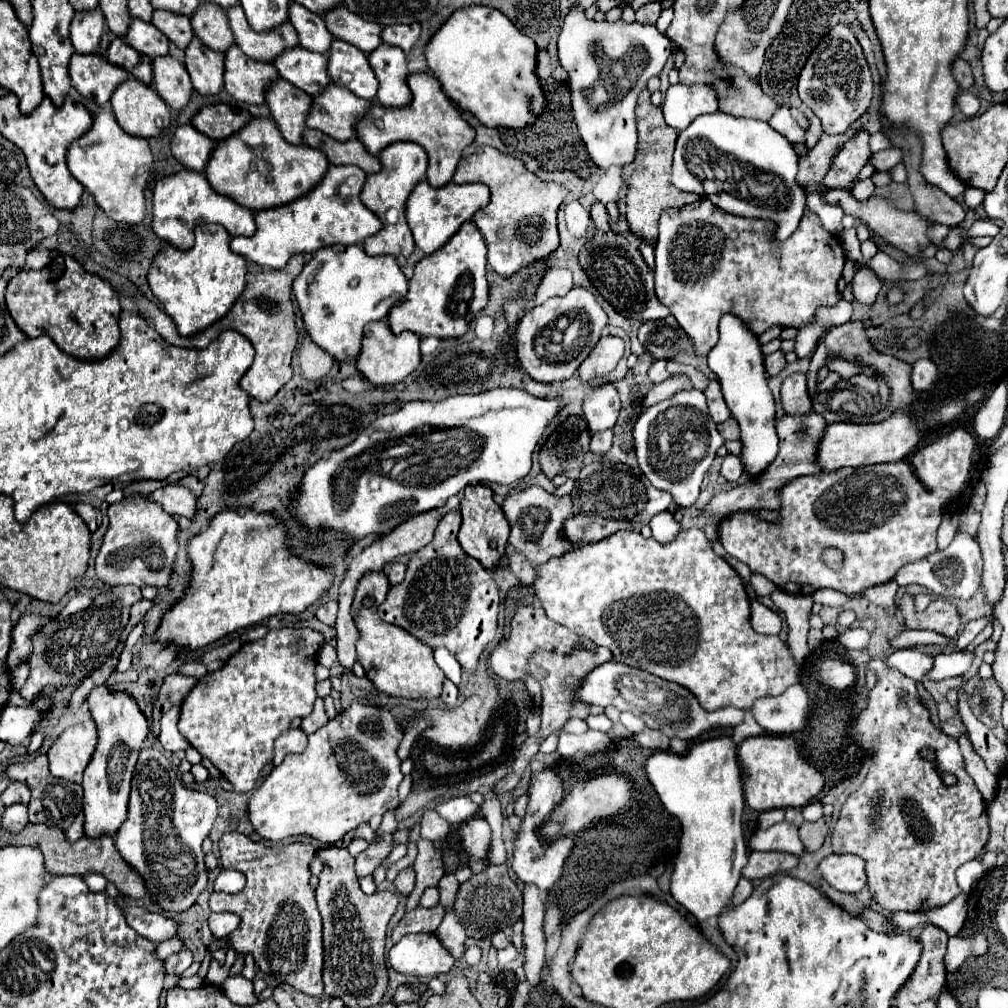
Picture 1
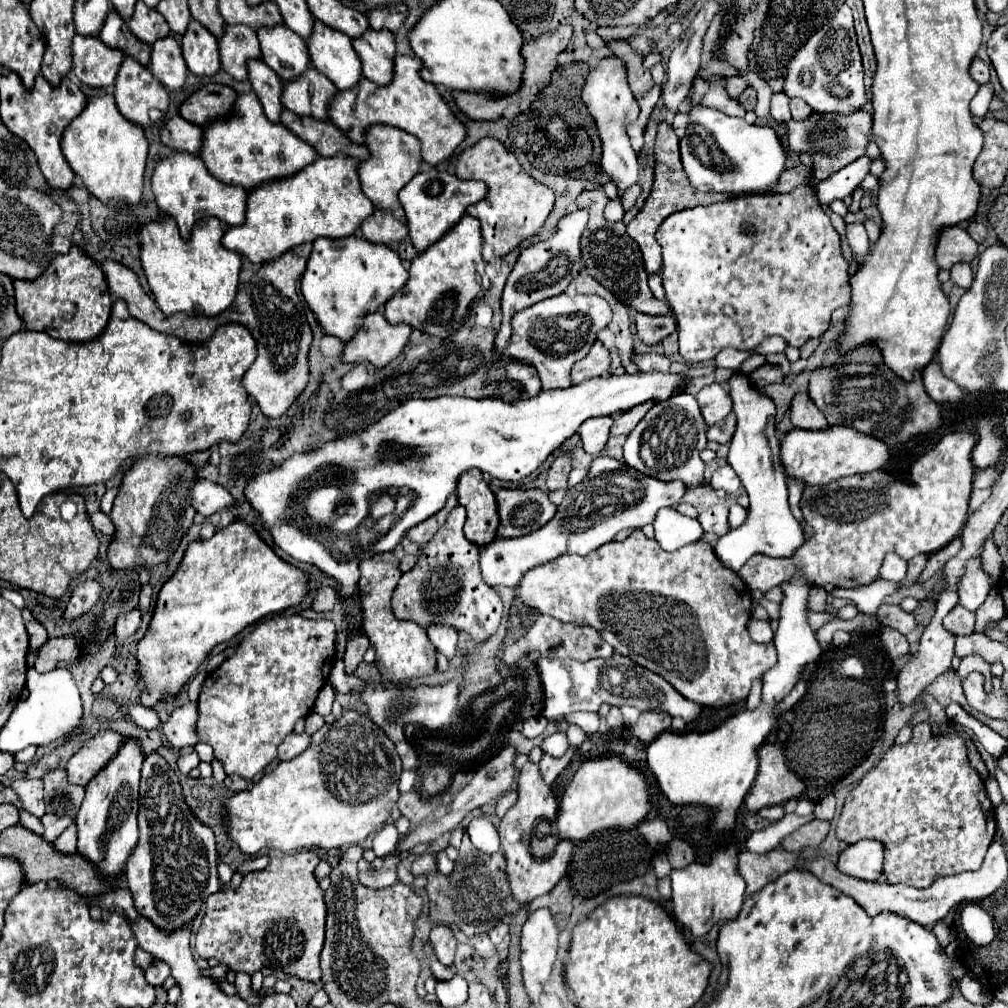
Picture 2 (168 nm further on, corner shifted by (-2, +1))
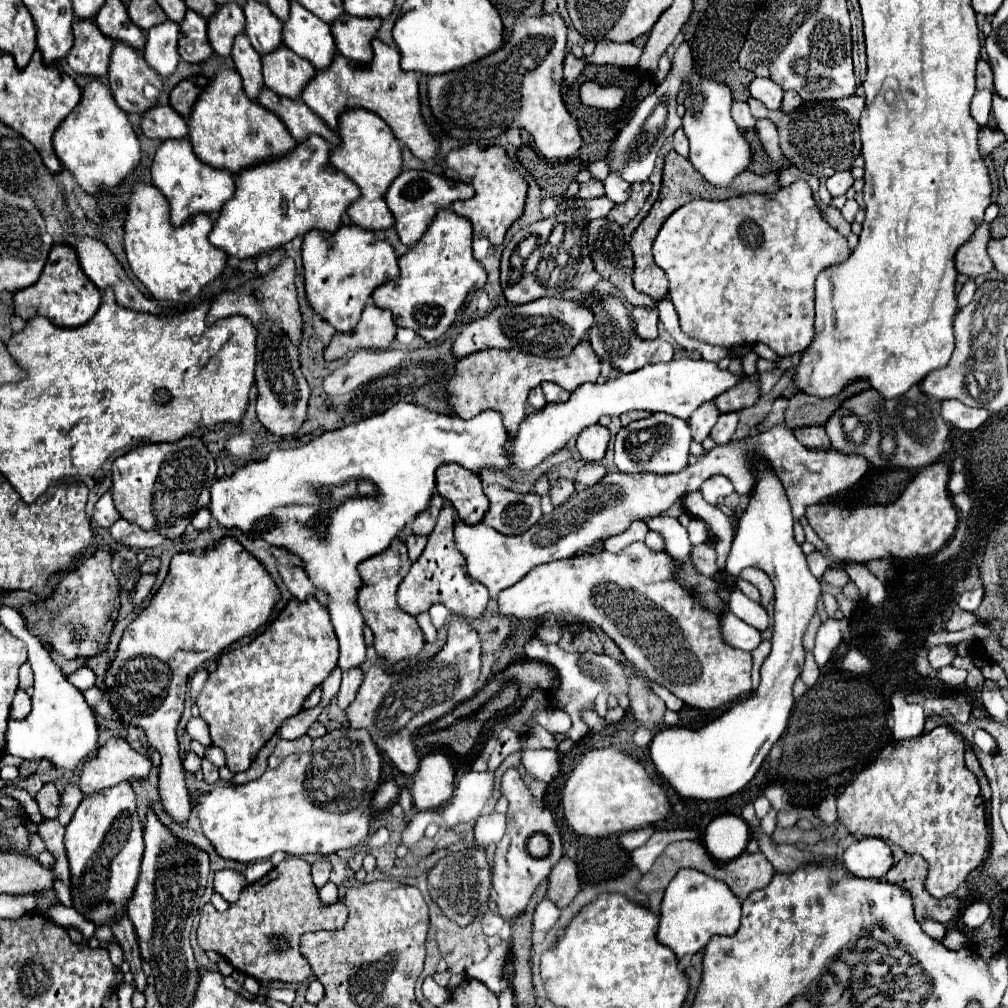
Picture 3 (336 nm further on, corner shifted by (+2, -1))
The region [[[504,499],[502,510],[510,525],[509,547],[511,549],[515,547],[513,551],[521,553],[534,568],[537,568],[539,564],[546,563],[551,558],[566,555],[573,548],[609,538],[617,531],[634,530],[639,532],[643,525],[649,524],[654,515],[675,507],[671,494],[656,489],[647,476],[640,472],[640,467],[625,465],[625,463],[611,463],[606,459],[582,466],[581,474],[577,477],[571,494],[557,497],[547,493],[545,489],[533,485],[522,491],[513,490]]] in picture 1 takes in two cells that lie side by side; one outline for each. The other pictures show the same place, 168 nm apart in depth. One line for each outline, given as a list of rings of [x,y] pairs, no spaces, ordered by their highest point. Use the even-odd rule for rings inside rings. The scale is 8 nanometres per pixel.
[[[606,459],[582,466],[581,474],[577,477],[575,487],[573,487],[570,495],[572,497],[573,517],[563,522],[562,534],[574,544],[574,548],[602,541],[617,531],[634,530],[639,532],[643,525],[649,524],[654,515],[675,507],[671,494],[656,489],[647,479],[647,476],[640,472],[640,467],[625,465],[625,463],[611,463]]]
[[[533,485],[522,491],[520,489],[513,490],[504,499],[502,510],[510,525],[510,534],[508,537],[509,547],[511,549],[515,547],[513,551],[521,553],[534,568],[537,568],[539,564],[546,563],[551,558],[559,558],[561,555],[566,555],[569,551],[573,550],[574,544],[562,534],[563,522],[573,517],[572,497],[570,494],[557,497],[551,495],[551,493],[547,493],[541,487]]]

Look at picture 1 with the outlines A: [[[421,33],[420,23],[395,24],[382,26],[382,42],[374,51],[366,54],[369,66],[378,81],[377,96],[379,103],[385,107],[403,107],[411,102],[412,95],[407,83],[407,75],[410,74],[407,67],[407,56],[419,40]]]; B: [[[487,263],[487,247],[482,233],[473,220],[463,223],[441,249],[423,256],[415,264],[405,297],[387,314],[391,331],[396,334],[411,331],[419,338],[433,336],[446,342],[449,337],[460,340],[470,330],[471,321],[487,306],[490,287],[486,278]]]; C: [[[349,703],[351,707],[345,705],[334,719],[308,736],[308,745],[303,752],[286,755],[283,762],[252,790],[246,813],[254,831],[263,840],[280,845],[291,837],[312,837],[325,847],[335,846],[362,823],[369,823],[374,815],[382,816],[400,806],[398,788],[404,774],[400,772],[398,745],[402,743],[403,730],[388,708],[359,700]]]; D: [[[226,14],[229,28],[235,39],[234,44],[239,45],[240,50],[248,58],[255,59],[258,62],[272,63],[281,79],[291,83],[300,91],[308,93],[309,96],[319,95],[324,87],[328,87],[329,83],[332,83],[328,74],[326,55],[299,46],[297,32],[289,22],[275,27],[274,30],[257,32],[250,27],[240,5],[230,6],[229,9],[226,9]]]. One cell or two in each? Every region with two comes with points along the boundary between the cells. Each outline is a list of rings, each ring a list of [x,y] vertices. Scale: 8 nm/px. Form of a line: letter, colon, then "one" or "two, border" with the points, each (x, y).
A: two, border (382, 42), (388, 42), (391, 45), (397, 46), (405, 54)
B: one
C: one
D: two, border (298, 46), (295, 45), (284, 49), (273, 60), (272, 64)

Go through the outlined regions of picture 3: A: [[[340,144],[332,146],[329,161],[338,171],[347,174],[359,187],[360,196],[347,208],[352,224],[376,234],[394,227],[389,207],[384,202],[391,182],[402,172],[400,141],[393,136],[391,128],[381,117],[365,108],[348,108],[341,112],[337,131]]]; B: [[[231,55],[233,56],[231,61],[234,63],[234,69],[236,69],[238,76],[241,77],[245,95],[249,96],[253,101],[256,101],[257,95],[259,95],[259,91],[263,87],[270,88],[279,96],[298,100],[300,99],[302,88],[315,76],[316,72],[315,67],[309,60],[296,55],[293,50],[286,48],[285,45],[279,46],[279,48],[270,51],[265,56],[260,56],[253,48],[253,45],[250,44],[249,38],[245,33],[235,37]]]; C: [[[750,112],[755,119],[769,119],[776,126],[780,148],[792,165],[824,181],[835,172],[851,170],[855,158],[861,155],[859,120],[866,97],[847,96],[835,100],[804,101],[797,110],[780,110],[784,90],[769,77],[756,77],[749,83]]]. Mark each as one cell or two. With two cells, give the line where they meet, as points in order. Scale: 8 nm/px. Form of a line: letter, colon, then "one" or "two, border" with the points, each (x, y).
A: one
B: two, border (262, 56), (260, 58), (261, 75), (265, 86)
C: two, border (750, 97), (757, 99), (768, 109), (779, 110)

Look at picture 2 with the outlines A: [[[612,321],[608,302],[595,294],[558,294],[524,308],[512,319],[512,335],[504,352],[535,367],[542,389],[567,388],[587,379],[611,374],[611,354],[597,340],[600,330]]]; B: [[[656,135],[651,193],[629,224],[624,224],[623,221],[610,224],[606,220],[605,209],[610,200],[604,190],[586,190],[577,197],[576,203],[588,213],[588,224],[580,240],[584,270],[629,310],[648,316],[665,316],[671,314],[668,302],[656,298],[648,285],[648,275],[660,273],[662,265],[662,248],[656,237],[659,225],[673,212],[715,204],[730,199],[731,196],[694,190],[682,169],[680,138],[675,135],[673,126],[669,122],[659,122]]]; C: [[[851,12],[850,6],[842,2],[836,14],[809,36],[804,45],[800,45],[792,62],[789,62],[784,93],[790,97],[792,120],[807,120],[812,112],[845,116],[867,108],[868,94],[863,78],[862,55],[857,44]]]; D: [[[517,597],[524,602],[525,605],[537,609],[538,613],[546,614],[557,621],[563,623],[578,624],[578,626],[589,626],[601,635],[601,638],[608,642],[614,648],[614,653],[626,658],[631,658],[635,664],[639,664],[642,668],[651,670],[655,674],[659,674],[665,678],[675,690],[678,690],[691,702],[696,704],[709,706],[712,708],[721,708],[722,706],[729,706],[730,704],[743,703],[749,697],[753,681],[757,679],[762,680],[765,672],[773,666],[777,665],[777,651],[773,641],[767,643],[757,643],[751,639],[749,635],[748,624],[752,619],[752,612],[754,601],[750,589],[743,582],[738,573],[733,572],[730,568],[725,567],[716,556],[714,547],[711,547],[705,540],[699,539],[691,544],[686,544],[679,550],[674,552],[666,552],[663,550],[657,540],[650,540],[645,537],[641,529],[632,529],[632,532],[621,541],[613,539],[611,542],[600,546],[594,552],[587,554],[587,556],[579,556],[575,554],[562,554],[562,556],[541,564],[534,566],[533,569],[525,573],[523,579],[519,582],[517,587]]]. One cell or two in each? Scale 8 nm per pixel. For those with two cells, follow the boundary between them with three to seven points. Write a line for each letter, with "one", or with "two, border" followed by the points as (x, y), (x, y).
A: two, border (597, 340), (588, 352), (571, 368), (569, 375), (572, 384)
B: two, border (626, 224), (625, 230), (638, 246), (642, 255), (644, 270), (648, 274)
C: two, border (790, 99), (793, 96), (800, 97), (813, 111)
D: one

